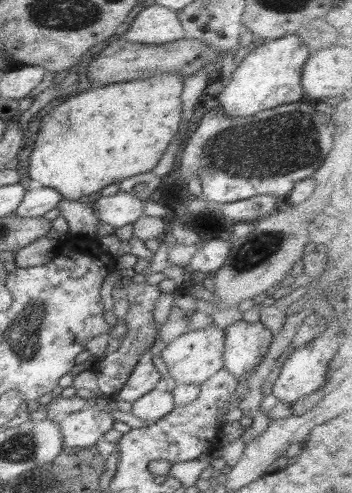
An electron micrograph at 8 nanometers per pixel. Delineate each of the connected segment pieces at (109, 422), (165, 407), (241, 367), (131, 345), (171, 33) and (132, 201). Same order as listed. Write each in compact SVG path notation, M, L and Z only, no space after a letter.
M86 406L78 412L62 416L57 421L64 447L87 448L102 440L116 420L107 411L99 411L95 406Z
M154 388L136 402L127 406L135 416L145 420L149 425L156 423L166 414L170 414L175 407L171 388L167 391Z
M243 319L225 329L224 368L237 380L257 370L272 344L273 333L261 322L249 324Z
M120 281L114 285L112 291L113 298L120 300L120 298L126 298L128 300L129 309L126 314L125 322L128 326L128 333L123 336L123 340L120 342L118 349L107 356L103 357L98 362L97 383L102 393L108 396L115 397L118 391L124 387L130 373L134 371L136 363L140 360L140 357L152 348L156 339L158 339L159 329L156 327L156 322L153 316L153 310L156 300L160 296L160 287L158 285L145 283L131 283L128 286L120 287Z
M156 3L140 11L123 36L130 42L149 45L185 38L177 12Z
M118 192L112 196L102 196L95 201L95 212L99 215L99 221L105 225L110 225L112 228L118 229L128 224L136 223L138 218L144 216L144 201L140 201L136 196L126 192Z

